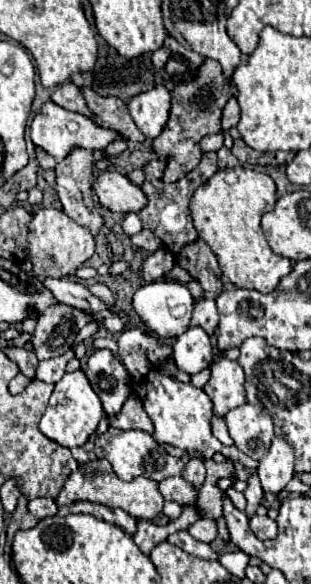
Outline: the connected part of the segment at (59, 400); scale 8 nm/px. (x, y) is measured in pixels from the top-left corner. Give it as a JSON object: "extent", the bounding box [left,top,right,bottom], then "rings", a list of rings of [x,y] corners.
{"extent":[39,369,105,449],"rings":[[[79,369],[79,371],[73,371],[73,373],[65,373],[61,377],[61,381],[55,383],[53,395],[47,403],[47,409],[45,409],[43,417],[41,417],[39,429],[51,441],[71,449],[71,447],[83,445],[95,433],[95,429],[97,429],[103,415],[105,415],[103,405],[97,397],[97,393],[91,389],[85,373]]]}

